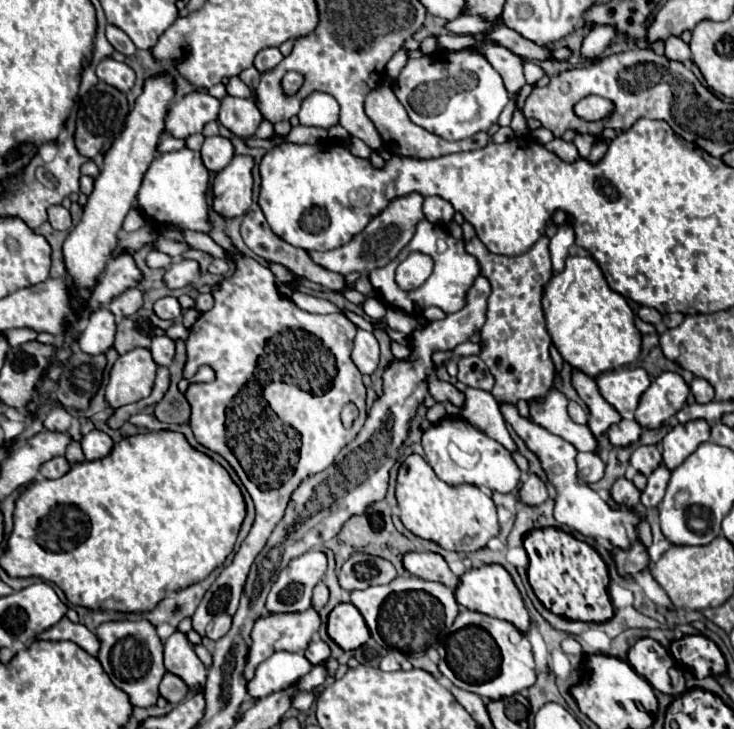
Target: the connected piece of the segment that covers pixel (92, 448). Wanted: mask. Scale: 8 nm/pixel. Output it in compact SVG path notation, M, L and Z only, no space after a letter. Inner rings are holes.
M99 429L89 431L89 433L83 435L83 439L81 439L81 447L83 447L83 453L85 453L85 459L87 459L87 461L95 461L95 459L107 457L107 455L111 453L113 445L115 445L113 439L111 439L107 433L99 431Z

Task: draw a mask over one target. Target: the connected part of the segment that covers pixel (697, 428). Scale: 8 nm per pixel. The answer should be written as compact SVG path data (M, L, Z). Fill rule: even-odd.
M701 419L673 427L661 441L663 461L667 469L673 471L705 441L709 441L709 425Z

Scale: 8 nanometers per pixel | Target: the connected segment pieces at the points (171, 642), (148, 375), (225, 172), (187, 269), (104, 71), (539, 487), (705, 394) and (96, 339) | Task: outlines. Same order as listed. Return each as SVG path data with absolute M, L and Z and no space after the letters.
M175 631L165 641L165 669L181 677L187 683L187 687L193 691L201 691L205 687L207 669L195 655L193 645L179 631Z
M133 349L121 355L113 369L105 389L105 401L111 409L135 403L149 397L157 373L157 363L147 349Z
M235 155L233 161L221 169L213 179L213 211L225 219L245 215L251 205L253 191L253 159Z
M183 259L179 263L173 263L167 271L165 271L165 283L169 289L181 289L181 287L187 287L193 277L197 275L199 271L199 263L197 261L191 261L191 259Z
M105 57L105 61L101 61L97 65L97 77L101 81L117 87L123 93L127 93L133 87L133 83L135 83L133 69L129 65L125 65L125 63L115 61L113 57Z
M529 475L523 481L521 489L517 491L517 497L525 505L541 505L549 497L547 495L547 485L537 475Z
M695 377L689 387L691 387L691 393L693 393L693 397L695 397L697 403L709 403L709 401L713 401L715 391L713 391L713 387L705 379Z
M101 307L91 313L85 329L79 335L79 347L89 355L107 353L115 339L115 317L109 309Z

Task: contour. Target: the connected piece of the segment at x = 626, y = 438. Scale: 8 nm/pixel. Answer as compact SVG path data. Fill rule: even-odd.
M619 421L617 425L611 425L607 429L607 437L611 441L611 445L615 447L629 447L633 443L639 441L639 435L641 435L641 425L637 421Z

